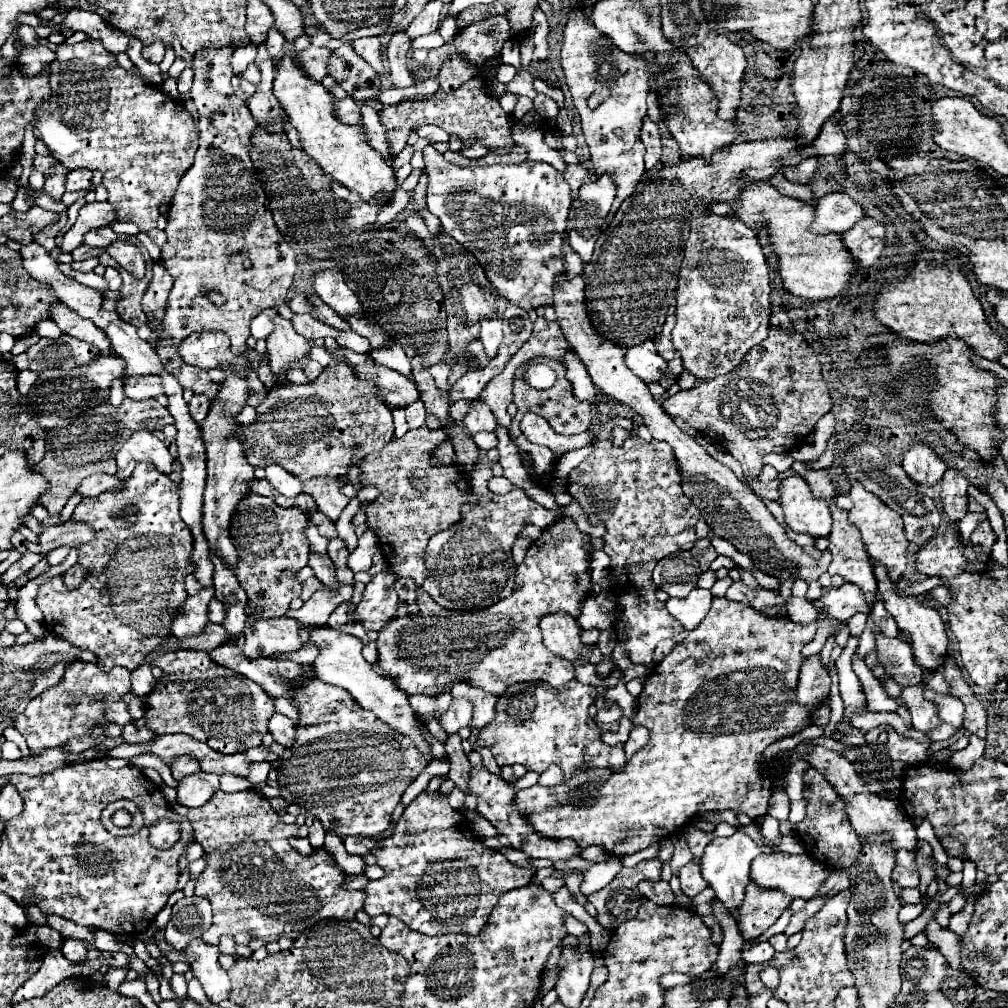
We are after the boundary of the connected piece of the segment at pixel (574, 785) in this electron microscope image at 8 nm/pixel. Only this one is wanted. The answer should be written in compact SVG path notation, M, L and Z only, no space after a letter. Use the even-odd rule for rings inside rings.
M714 598L700 626L652 668L642 696L638 696L634 722L650 730L648 744L626 762L622 772L582 768L564 784L520 790L516 796L524 800L518 802L520 812L530 816L530 824L542 836L572 838L580 848L598 844L616 856L634 854L658 838L676 834L700 812L732 810L744 812L748 818L764 816L774 786L772 766L762 760L764 750L814 722L814 706L800 706L796 700L786 702L786 690L796 690L796 678L804 664L802 646L814 638L816 628L818 620L796 624L788 616L768 616L740 602ZM552 808L560 808L560 814L548 812Z

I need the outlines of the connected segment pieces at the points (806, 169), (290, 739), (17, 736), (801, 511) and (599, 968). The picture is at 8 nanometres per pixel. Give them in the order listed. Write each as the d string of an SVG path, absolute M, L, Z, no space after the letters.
M806 158L802 160L798 166L794 168L784 168L784 176L790 180L790 182L796 182L796 184L810 184L810 180L814 178L816 174L816 168L818 168L818 158Z
M274 714L270 718L270 724L268 724L268 730L274 738L274 742L290 748L294 744L294 738L296 738L296 726L290 718L282 716L282 714Z
M8 727L3 734L6 740L12 740L17 744L18 748L24 755L29 755L30 749L28 748L24 737L13 727Z
M794 474L780 482L782 494L780 504L784 508L786 524L794 532L806 532L814 538L824 538L832 530L832 518L826 500L816 498L810 490L810 484Z
M594 956L594 970L592 970L590 986L592 986L592 988L598 988L600 984L606 982L606 976L608 976L608 970L606 970L606 966L604 966L604 958L602 958L602 956Z

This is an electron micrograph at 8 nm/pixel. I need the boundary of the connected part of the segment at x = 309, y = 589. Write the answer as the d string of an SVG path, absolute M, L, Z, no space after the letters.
M312 576L312 578L308 578L304 584L302 584L302 594L300 594L300 598L302 600L308 600L316 590L320 590L320 580L316 578L316 576Z

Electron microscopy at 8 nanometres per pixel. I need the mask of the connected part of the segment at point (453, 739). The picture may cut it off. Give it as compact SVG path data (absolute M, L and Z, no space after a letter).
M450 734L446 740L446 752L450 758L450 772L446 774L448 780L452 780L464 794L468 794L468 770L470 762L460 746L462 738L458 734Z

